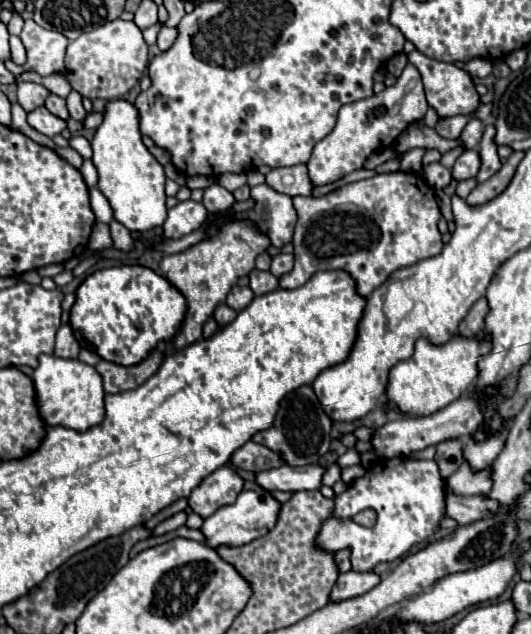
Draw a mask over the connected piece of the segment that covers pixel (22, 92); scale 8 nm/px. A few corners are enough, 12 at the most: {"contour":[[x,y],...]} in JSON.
{"contour":[[32,81],[17,83],[17,101],[26,111],[44,105],[50,91]]}

